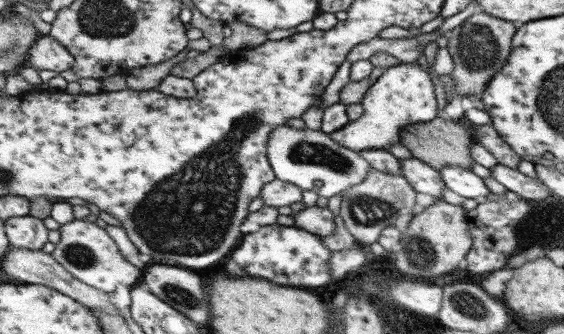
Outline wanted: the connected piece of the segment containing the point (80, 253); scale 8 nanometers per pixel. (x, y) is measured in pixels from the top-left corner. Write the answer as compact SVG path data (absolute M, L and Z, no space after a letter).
M75 218L59 230L61 240L51 254L77 279L106 293L116 291L118 285L133 288L141 284L144 271L127 260L106 228L98 227L93 221Z

